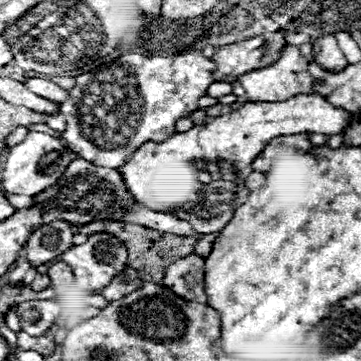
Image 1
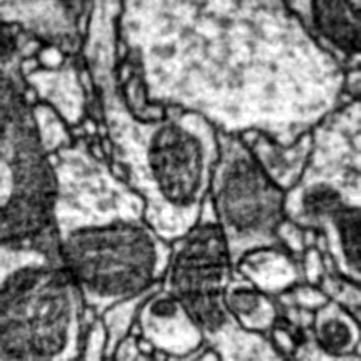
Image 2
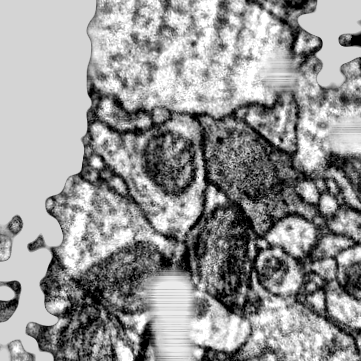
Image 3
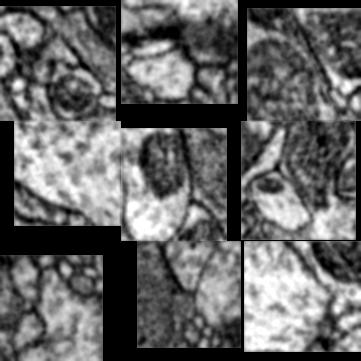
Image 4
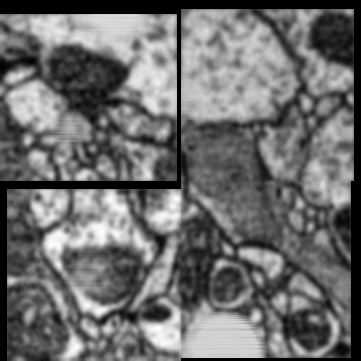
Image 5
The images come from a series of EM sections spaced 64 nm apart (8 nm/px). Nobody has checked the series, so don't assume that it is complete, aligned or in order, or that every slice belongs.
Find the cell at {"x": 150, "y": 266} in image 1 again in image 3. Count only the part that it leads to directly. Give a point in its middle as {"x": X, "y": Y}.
{"x": 260, "y": 178}

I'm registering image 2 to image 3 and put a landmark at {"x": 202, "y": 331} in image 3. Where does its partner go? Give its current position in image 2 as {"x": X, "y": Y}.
{"x": 156, "y": 329}

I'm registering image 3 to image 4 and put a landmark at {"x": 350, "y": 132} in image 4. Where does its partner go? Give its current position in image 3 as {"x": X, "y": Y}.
{"x": 244, "y": 222}

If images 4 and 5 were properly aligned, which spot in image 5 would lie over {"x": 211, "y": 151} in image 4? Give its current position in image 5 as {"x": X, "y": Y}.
{"x": 218, "y": 152}

